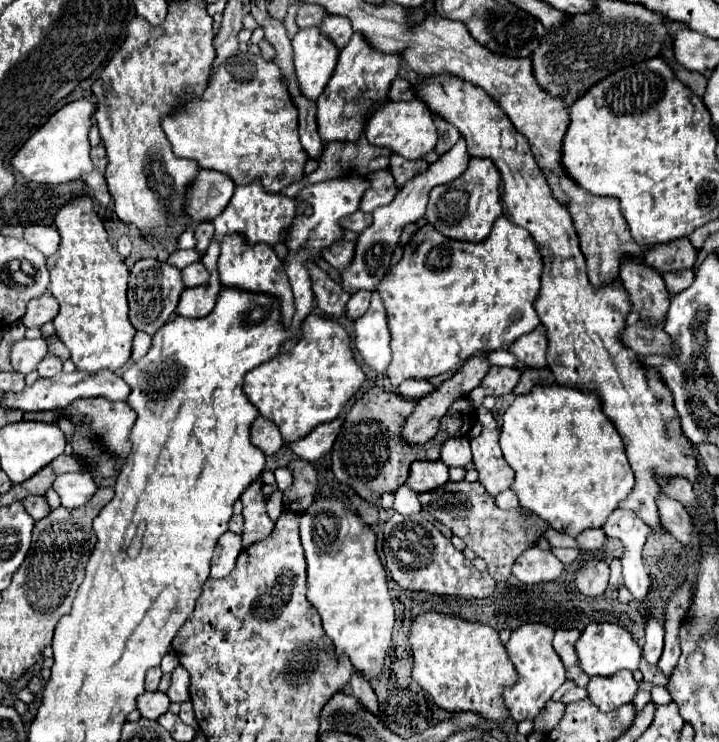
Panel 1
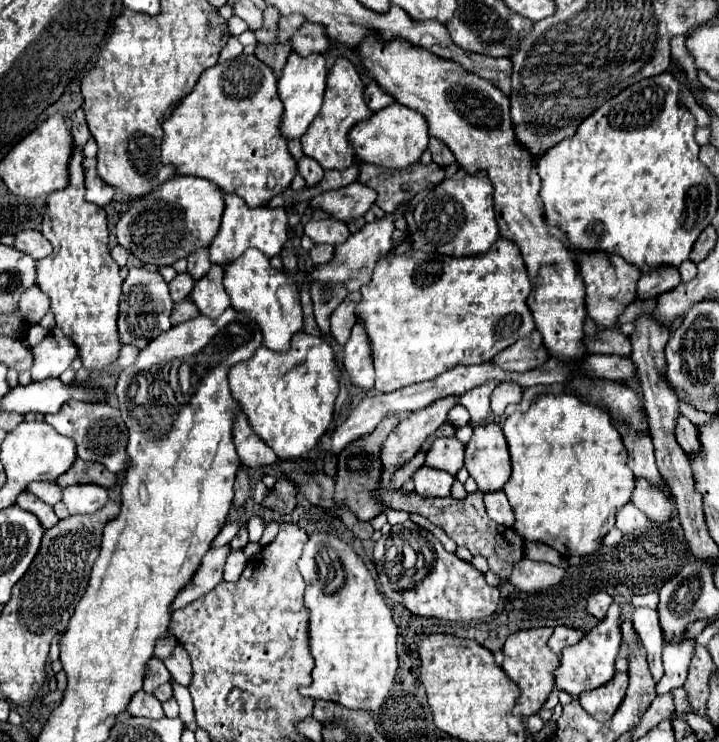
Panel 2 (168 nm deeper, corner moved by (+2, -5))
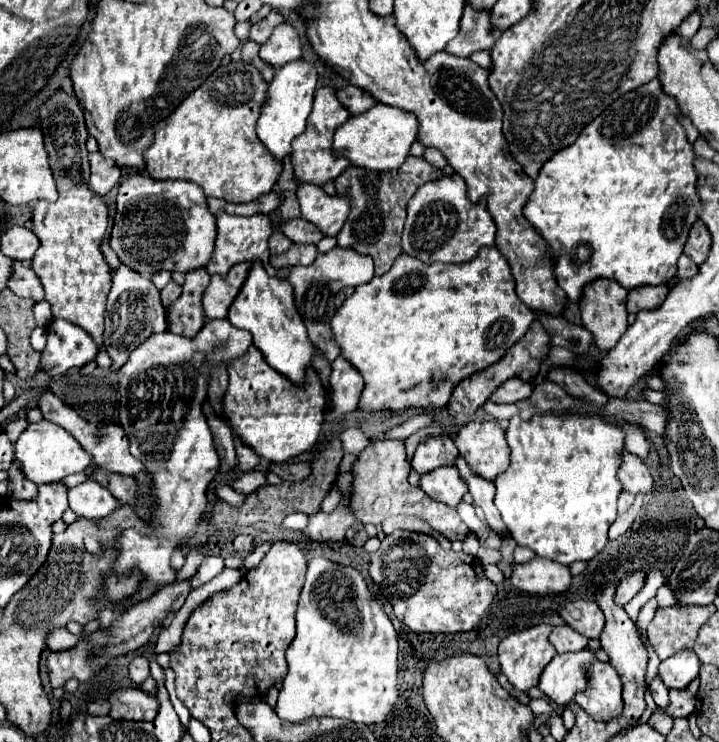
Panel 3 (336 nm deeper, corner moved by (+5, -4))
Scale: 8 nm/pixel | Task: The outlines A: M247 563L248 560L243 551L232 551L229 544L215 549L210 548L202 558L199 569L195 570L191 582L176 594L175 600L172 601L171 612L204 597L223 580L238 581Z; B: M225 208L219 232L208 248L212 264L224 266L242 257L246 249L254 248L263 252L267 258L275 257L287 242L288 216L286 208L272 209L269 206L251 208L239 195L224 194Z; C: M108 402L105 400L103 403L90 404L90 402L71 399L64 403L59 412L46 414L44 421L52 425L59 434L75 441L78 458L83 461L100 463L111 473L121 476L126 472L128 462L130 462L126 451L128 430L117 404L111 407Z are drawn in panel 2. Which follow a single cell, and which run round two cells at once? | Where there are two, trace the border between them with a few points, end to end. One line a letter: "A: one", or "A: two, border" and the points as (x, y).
A: two, border (230, 550), (223, 566), (223, 579)
B: one
C: one

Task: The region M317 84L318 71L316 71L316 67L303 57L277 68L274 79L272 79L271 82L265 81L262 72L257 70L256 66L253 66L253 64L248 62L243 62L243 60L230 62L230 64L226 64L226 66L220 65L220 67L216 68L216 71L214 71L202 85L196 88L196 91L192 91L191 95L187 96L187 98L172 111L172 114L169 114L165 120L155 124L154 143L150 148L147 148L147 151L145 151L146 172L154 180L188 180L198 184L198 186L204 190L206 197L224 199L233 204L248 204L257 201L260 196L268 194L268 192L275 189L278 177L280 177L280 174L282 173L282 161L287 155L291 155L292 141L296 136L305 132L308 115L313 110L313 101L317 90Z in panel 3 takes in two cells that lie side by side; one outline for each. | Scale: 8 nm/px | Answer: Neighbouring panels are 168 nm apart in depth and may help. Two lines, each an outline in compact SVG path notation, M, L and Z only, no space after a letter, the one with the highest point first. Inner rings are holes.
M300 57L276 69L274 79L268 83L268 97L261 109L256 124L257 136L280 161L291 155L292 141L305 132L308 115L313 110L314 95L317 90L318 71L309 60Z
M243 60L216 68L202 85L192 91L172 114L155 124L155 139L145 151L146 172L154 180L188 180L198 184L206 197L224 199L233 204L255 202L275 189L283 164L257 136L256 124L268 97L268 83L256 66Z

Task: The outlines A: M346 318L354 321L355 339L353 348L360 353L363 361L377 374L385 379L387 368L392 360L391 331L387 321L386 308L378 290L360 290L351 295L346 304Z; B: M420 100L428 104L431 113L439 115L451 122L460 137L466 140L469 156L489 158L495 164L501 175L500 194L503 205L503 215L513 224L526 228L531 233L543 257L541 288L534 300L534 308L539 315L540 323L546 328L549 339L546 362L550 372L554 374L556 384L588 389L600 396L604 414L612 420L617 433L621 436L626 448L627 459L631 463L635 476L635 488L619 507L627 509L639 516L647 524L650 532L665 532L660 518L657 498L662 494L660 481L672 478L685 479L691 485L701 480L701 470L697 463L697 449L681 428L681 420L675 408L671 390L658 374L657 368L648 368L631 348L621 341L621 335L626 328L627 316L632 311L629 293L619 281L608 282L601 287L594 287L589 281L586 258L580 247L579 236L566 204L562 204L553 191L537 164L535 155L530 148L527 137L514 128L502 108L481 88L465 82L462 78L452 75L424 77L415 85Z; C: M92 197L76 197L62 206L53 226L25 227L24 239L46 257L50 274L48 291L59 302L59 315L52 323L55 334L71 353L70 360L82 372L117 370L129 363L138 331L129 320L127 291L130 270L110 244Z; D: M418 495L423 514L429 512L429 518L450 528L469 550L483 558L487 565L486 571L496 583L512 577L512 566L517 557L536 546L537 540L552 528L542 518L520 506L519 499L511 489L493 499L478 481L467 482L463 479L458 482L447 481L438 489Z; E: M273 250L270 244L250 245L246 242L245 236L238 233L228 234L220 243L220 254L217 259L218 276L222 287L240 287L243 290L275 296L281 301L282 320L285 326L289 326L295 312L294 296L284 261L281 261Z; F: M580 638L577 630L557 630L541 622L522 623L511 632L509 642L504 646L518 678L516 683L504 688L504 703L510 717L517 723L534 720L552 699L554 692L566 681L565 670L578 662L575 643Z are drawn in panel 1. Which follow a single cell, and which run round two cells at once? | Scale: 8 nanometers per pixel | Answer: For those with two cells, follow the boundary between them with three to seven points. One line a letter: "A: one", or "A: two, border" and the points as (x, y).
A: two, border (372, 291), (368, 308), (354, 321)
B: one
C: two, border (54, 225), (60, 240), (56, 250), (46, 257)
D: two, border (494, 499), (504, 509), (519, 506)
E: one
F: two, border (554, 631), (551, 645), (553, 651), (566, 668)

